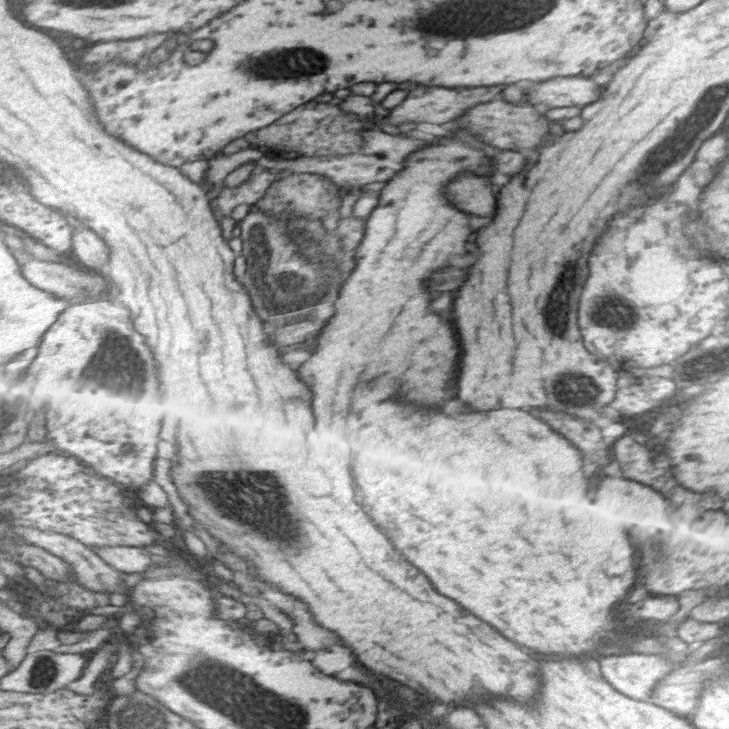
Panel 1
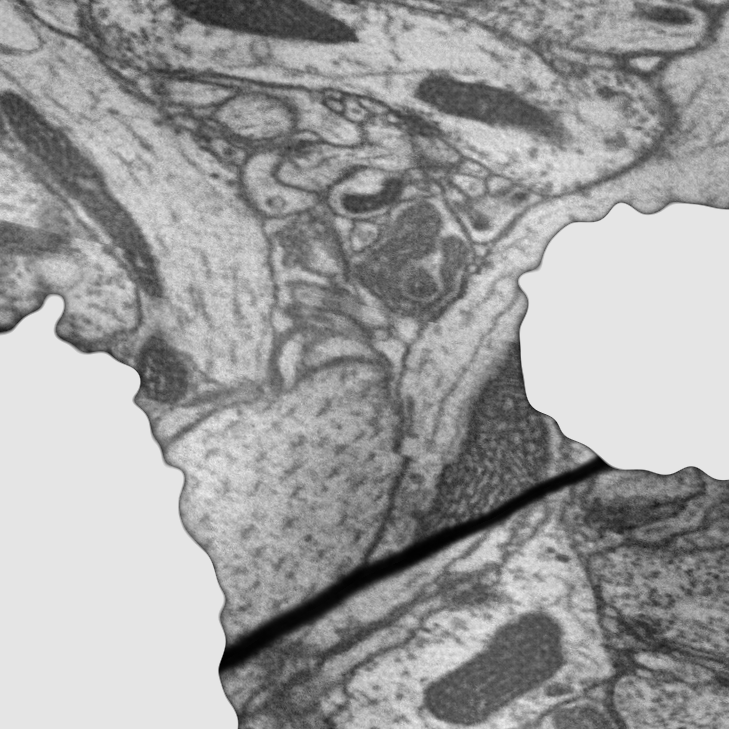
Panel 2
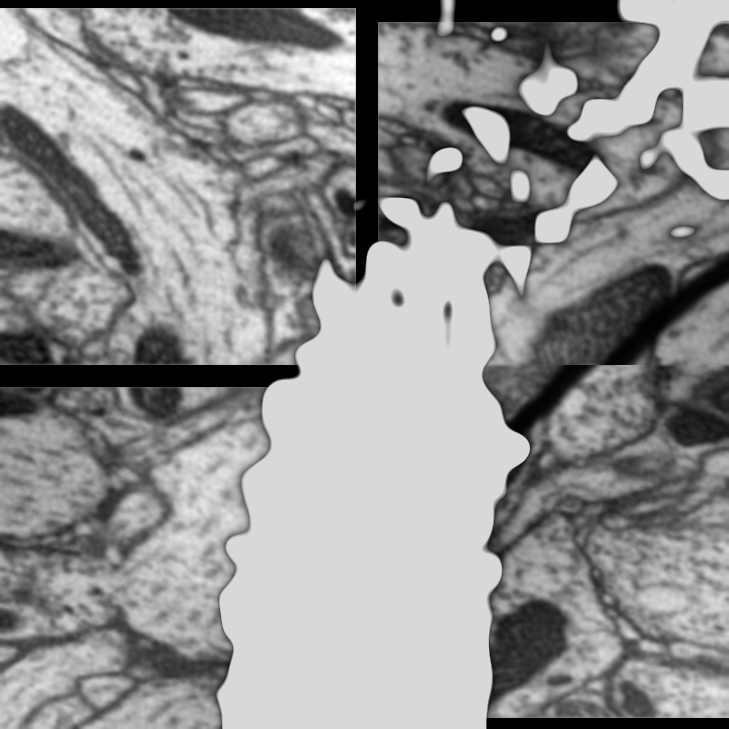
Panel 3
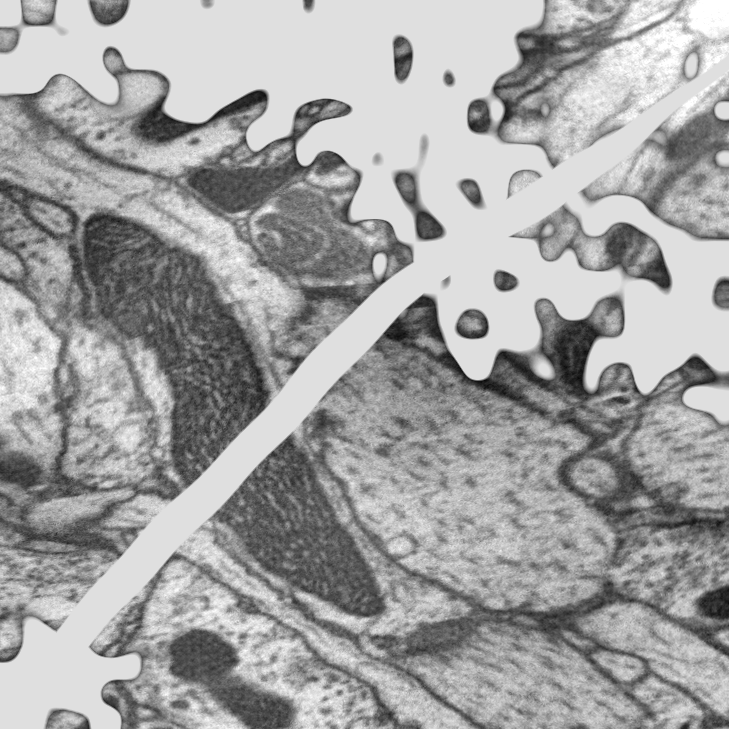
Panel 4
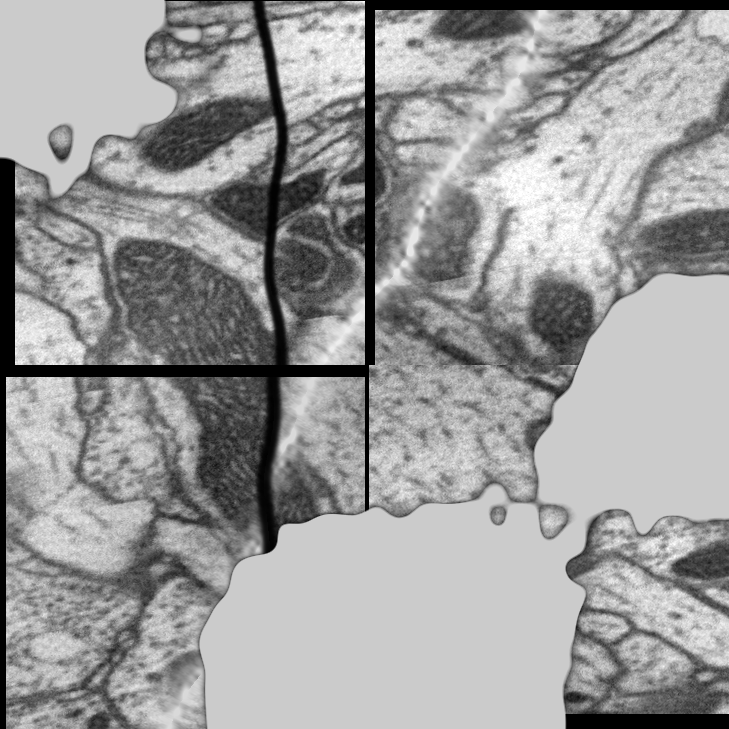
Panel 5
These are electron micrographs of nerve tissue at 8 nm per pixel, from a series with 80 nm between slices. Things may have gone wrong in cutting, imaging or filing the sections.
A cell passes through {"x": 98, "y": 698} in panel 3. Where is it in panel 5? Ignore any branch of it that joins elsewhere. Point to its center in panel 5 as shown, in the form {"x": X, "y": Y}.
{"x": 609, "y": 627}

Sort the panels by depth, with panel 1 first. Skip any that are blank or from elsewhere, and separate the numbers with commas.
1, 2, 3, 4, 5

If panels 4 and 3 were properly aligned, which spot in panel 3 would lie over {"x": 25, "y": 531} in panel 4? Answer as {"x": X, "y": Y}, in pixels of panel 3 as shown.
{"x": 689, "y": 499}

